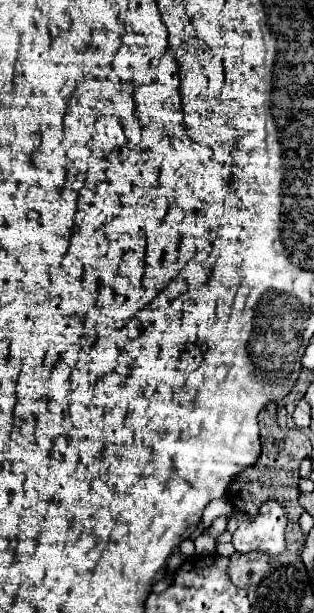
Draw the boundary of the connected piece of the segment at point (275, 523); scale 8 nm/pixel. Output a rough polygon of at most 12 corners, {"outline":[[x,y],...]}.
{"outline":[[268,501],[256,516],[234,508],[238,552],[286,552],[288,514]]}

